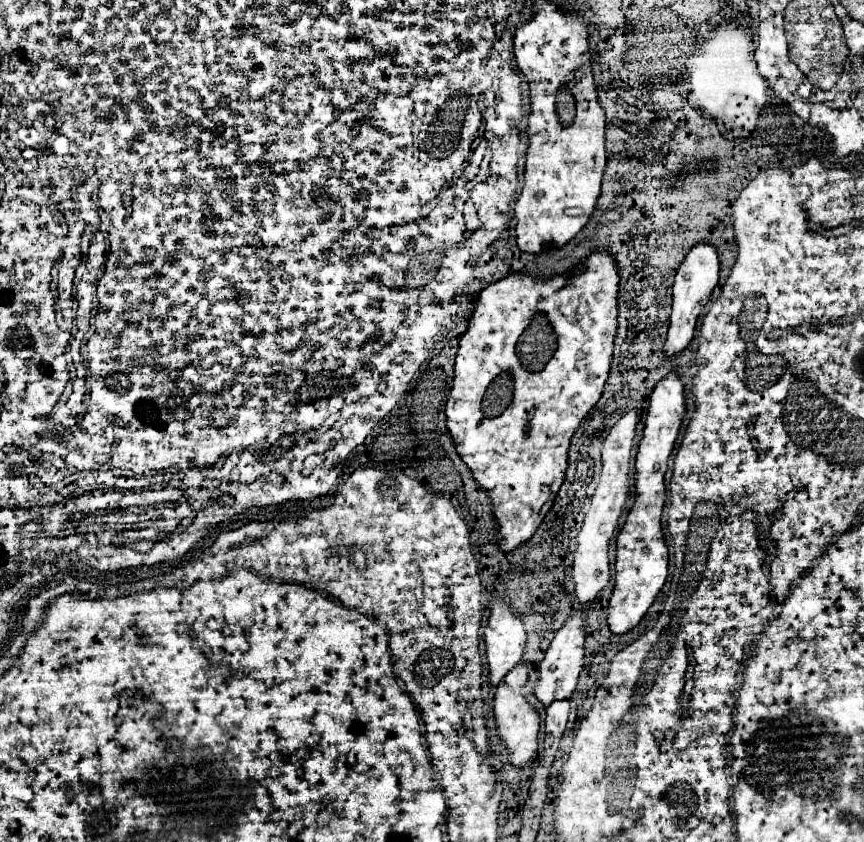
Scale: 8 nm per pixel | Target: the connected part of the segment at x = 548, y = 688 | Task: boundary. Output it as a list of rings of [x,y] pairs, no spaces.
[[[591,605],[573,611],[573,615],[565,623],[565,627],[555,633],[555,639],[551,641],[551,645],[545,653],[545,659],[539,665],[539,683],[533,689],[533,693],[543,703],[543,707],[549,707],[557,699],[571,699],[571,695],[577,689],[577,679],[579,679],[579,673],[583,671],[583,665],[585,665],[583,663],[583,657],[585,657],[585,653],[583,653],[583,643],[585,643],[583,617],[589,613],[589,607]]]

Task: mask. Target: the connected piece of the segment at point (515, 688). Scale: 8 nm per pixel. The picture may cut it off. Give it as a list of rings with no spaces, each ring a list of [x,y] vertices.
[[[519,663],[515,669],[507,673],[507,677],[495,689],[495,723],[497,723],[497,737],[501,739],[503,747],[509,753],[509,763],[513,769],[523,769],[533,755],[537,753],[537,735],[539,735],[539,715],[523,697],[523,689],[527,685],[527,675],[531,665]]]

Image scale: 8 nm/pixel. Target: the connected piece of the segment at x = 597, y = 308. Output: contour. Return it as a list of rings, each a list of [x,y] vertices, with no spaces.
[[[599,249],[567,275],[549,281],[509,275],[479,293],[477,311],[459,341],[445,415],[455,451],[491,499],[491,515],[499,527],[497,543],[503,553],[517,549],[543,523],[564,481],[571,437],[603,393],[617,331],[617,289],[617,265],[607,251]]]

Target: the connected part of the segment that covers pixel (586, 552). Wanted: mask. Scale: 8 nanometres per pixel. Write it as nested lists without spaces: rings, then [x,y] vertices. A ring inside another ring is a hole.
[[[637,411],[625,413],[609,431],[603,449],[601,449],[601,481],[591,497],[591,507],[585,515],[583,527],[577,537],[577,551],[575,551],[575,561],[573,561],[573,581],[575,581],[575,595],[581,605],[591,603],[599,591],[607,585],[609,581],[609,559],[607,559],[607,547],[609,539],[613,537],[623,505],[627,501],[629,493],[629,459],[631,459],[631,447],[633,447],[633,437],[637,429]]]

